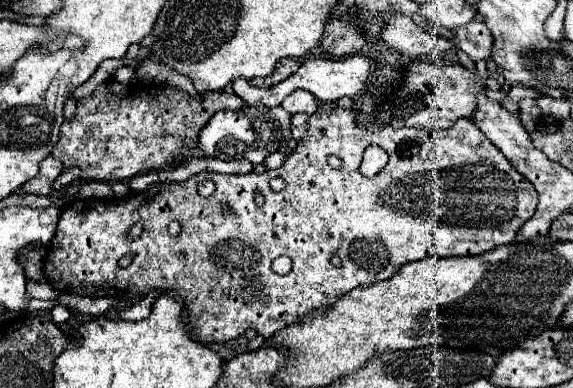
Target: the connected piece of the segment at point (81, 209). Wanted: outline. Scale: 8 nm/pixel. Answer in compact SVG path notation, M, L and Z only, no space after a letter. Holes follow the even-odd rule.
M319 104L317 112L307 120L305 138L275 170L245 176L201 172L185 182L155 182L141 192L125 194L121 200L71 200L61 208L57 232L51 246L47 246L43 274L55 290L115 298L127 304L139 301L135 299L143 298L149 290L171 290L181 302L187 302L191 332L201 342L227 342L241 336L247 328L255 328L261 336L271 338L277 330L295 324L295 320L299 322L315 308L329 306L331 300L341 298L349 290L391 278L407 262L429 256L477 256L511 244L519 228L535 214L537 192L533 184L511 168L511 162L469 118L457 120L449 130L399 128L399 136L383 136L383 132L389 132L389 128L379 132L359 130L355 126L355 112L349 108ZM387 138L399 138L397 152L391 154L381 174L363 178L359 172L363 150L371 144L385 148ZM331 154L343 162L339 170L329 166L327 158ZM207 178L215 182L217 190L209 198L203 198L195 186ZM271 178L283 178L285 188L273 192L269 188ZM255 192L265 198L263 206L255 204ZM223 204L227 204L233 214L225 214ZM173 220L183 228L177 236L167 232ZM133 224L143 226L139 238L129 238ZM125 254L131 254L133 262L121 268L119 260ZM283 254L293 260L293 268L289 274L279 276L273 272L271 262ZM331 254L341 256L341 266L329 264Z

